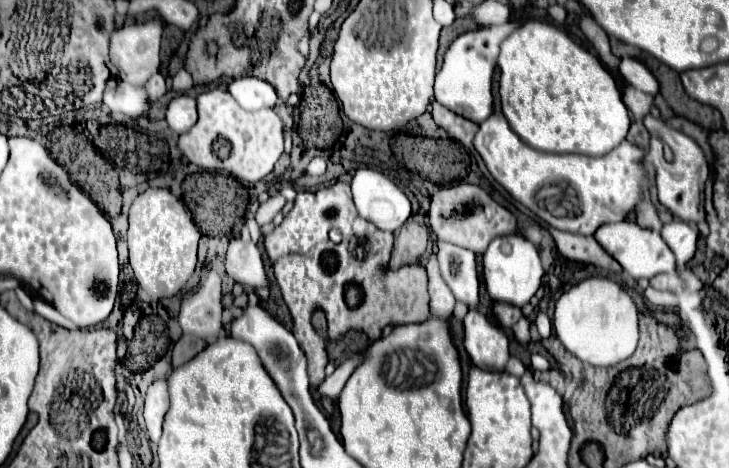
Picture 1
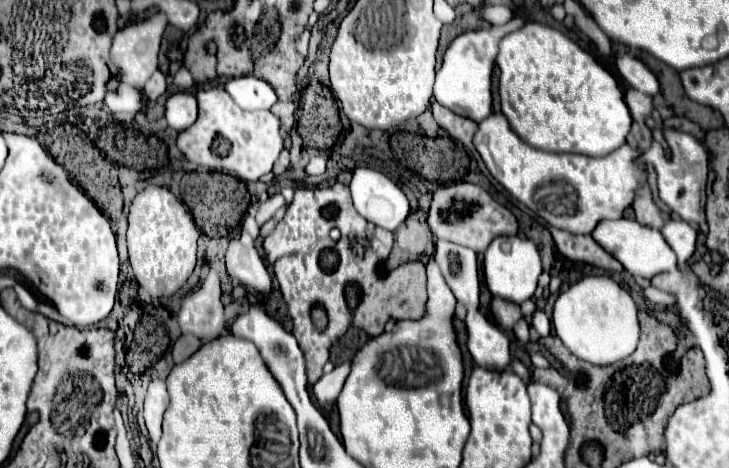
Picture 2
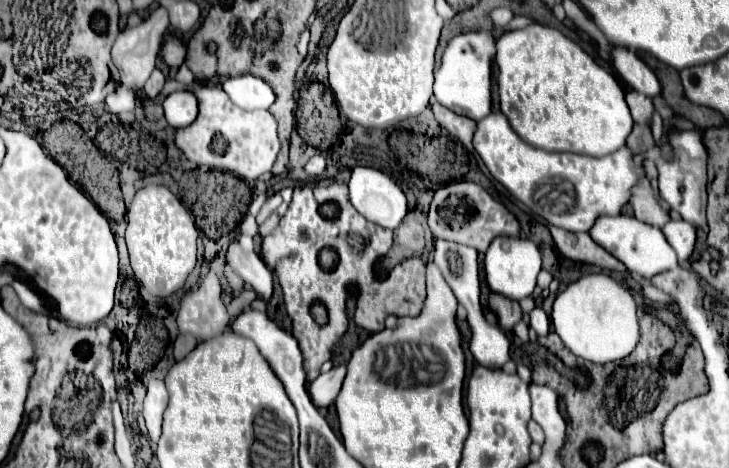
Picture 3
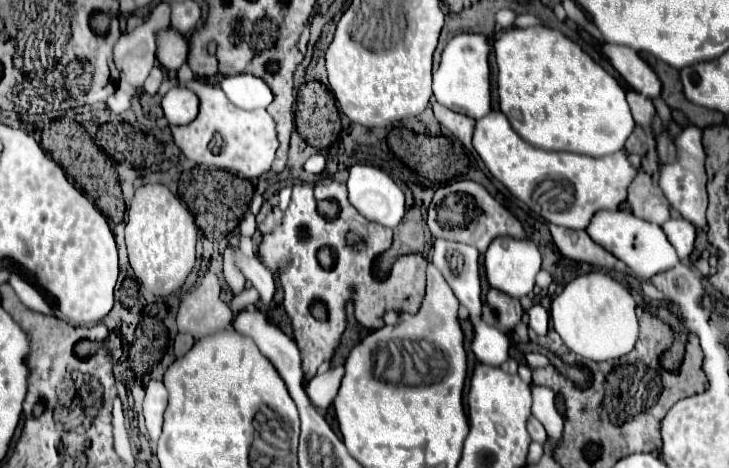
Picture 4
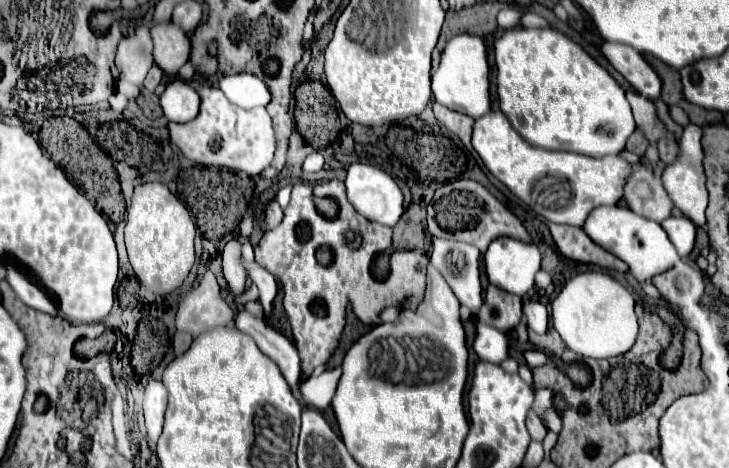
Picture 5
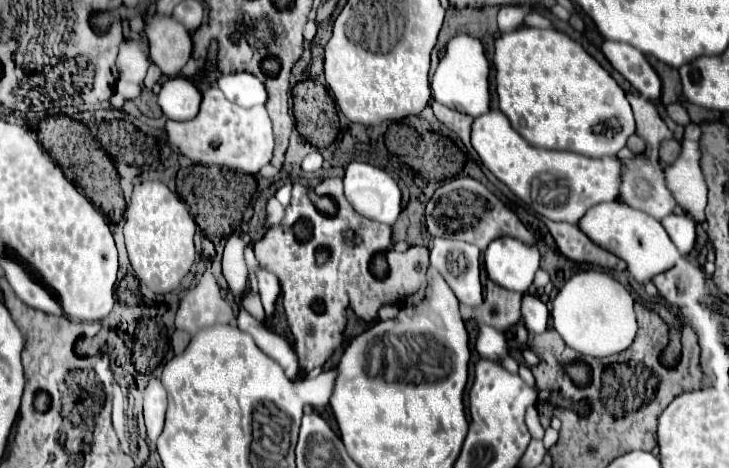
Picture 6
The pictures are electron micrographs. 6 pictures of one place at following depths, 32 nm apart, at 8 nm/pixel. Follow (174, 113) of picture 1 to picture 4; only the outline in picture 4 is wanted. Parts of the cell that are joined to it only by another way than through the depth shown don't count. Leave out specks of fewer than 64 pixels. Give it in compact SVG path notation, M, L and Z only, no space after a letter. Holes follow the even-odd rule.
M172 88L162 98L164 116L172 126L190 124L198 114L198 98L194 92L186 88Z

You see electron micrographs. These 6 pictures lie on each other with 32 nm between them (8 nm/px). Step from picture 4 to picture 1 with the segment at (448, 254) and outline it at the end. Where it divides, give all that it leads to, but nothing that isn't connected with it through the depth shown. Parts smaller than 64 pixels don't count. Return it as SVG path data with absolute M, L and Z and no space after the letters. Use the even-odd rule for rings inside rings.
M440 242L438 262L440 262L440 274L444 282L448 284L448 288L452 290L454 298L468 304L468 308L476 312L480 280L476 272L474 252L464 250L460 246Z

